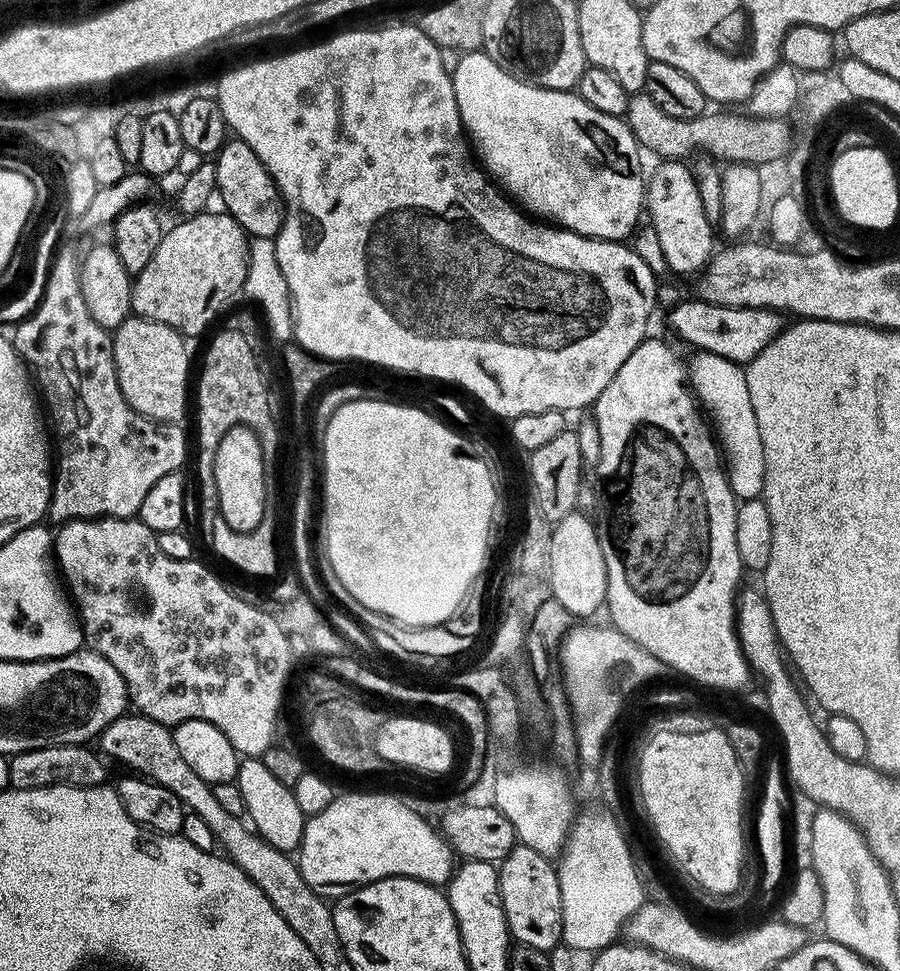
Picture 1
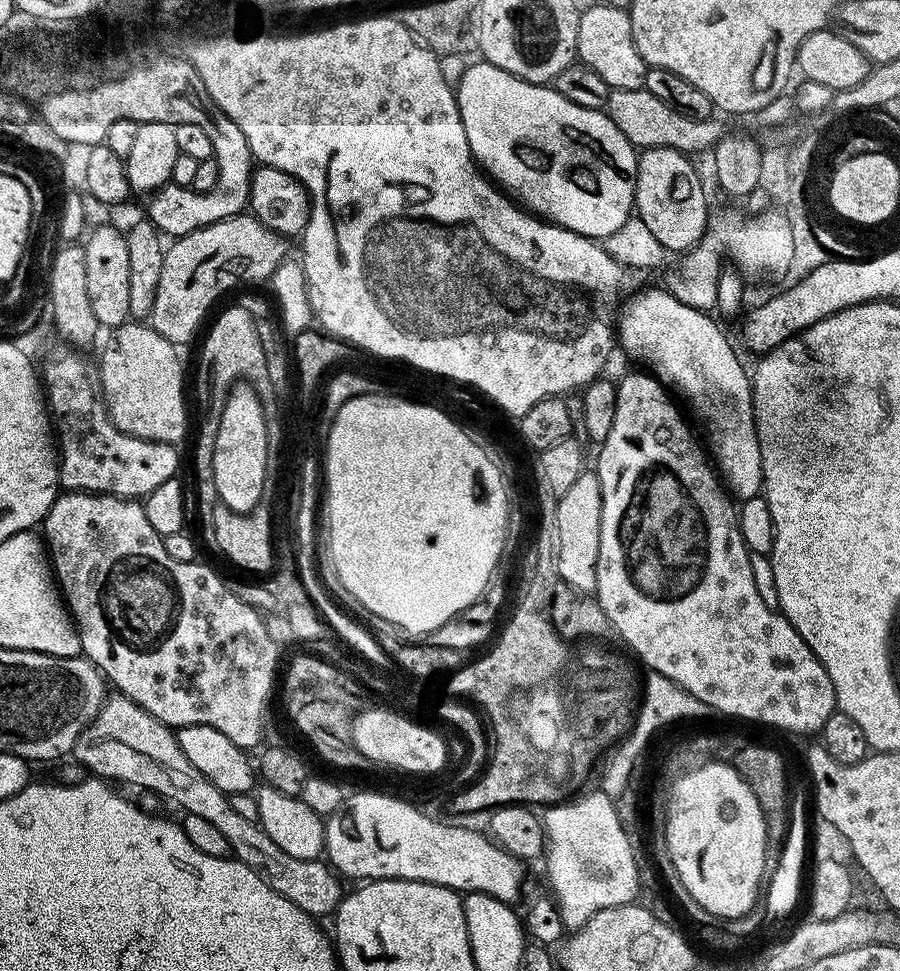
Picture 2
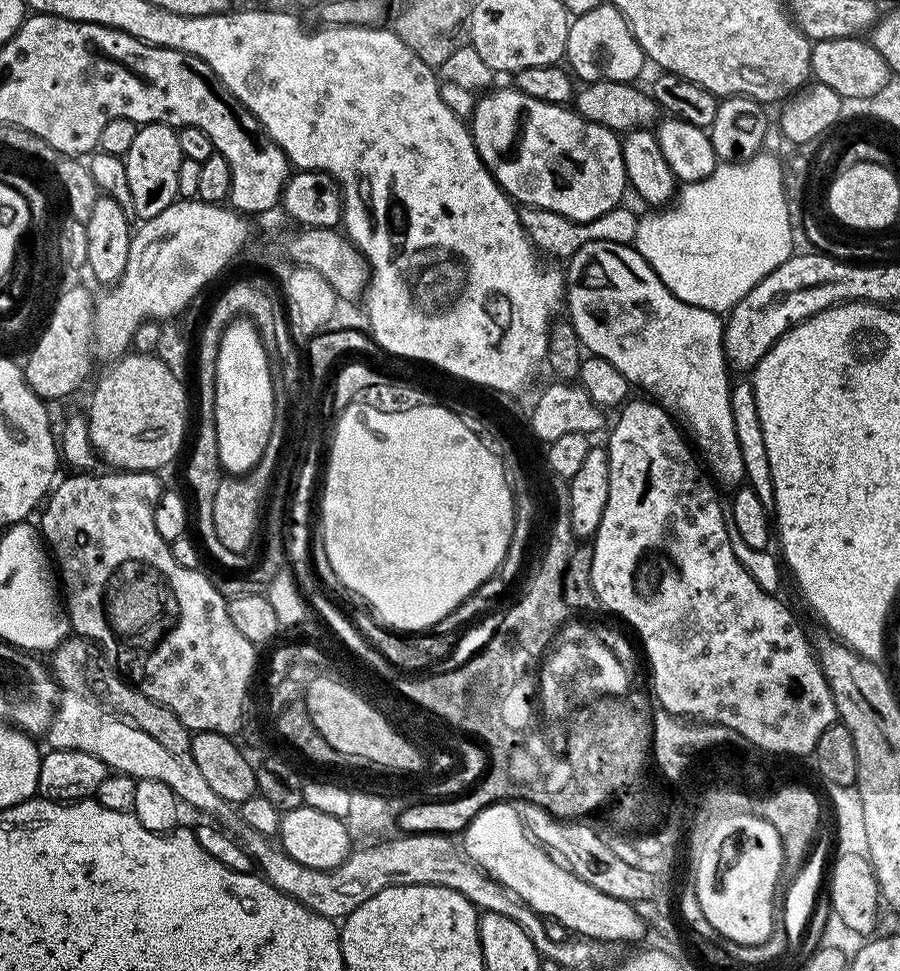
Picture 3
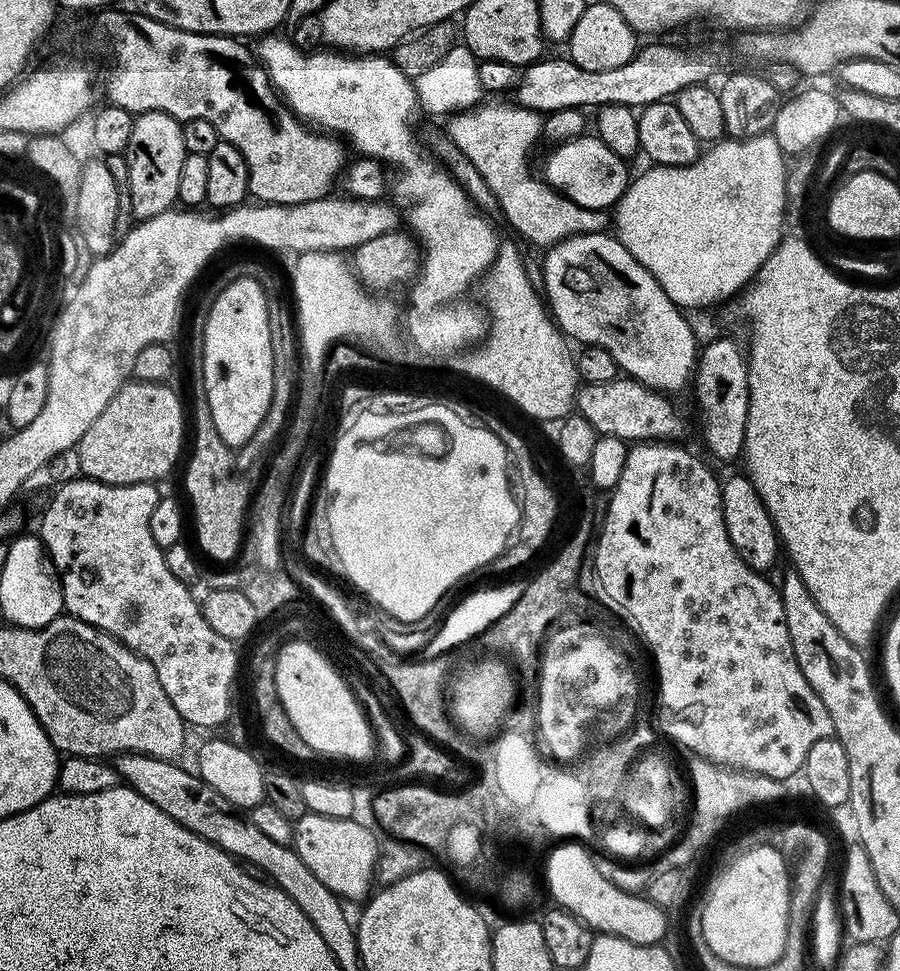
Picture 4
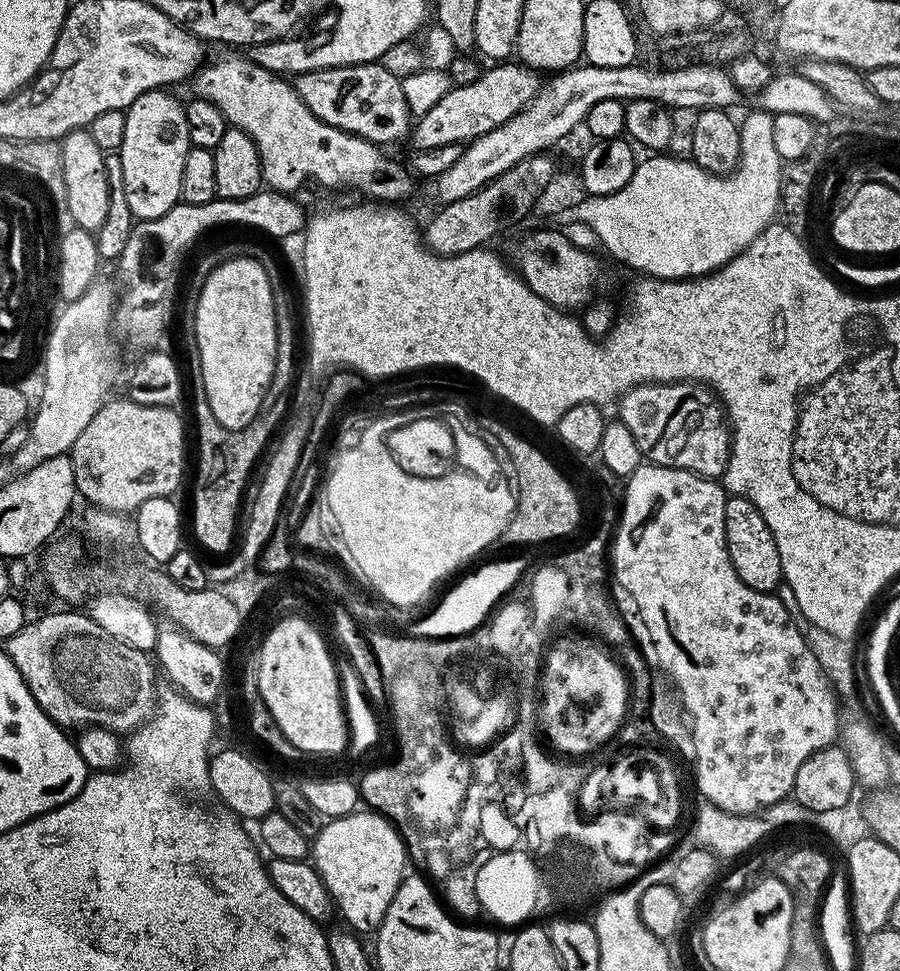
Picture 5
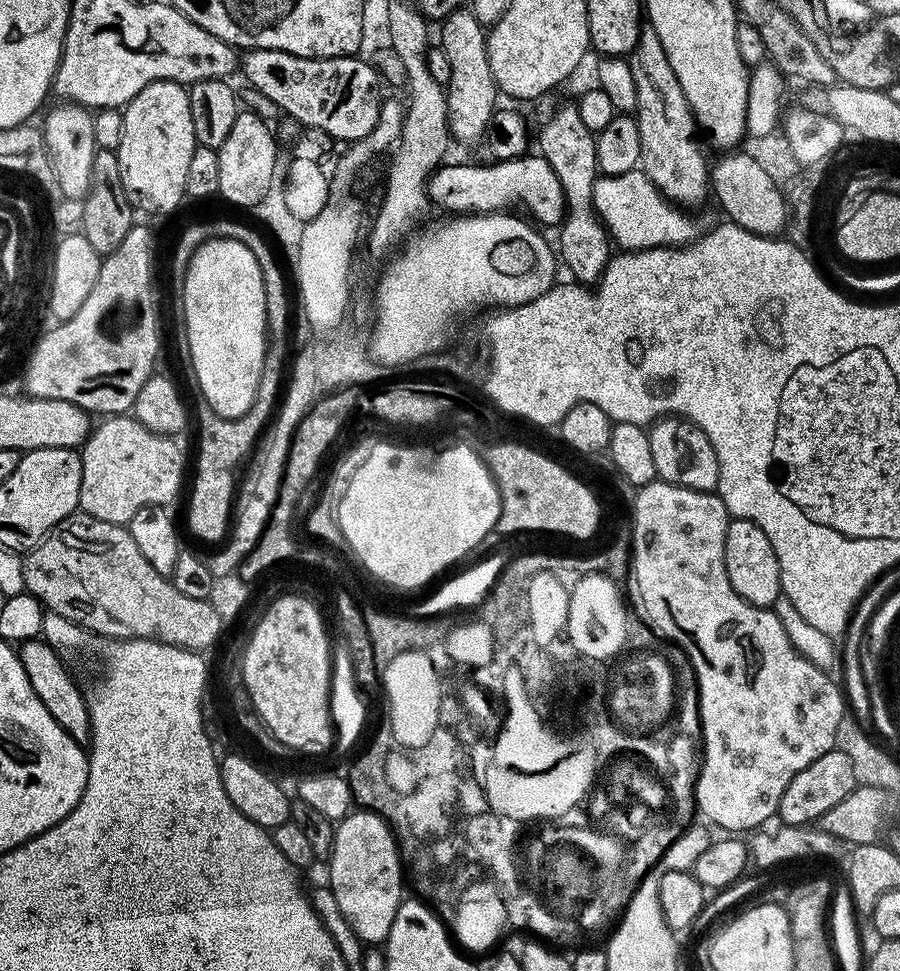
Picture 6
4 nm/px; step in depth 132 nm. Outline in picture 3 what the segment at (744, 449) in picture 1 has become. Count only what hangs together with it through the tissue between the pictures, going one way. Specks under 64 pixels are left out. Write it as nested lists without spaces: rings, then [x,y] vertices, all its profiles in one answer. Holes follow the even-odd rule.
[[[588,242],[569,256],[566,265],[566,316],[577,332],[581,345],[591,355],[606,358],[610,366],[617,368],[627,378],[629,385],[636,387],[637,384],[644,391],[641,393],[647,394],[661,408],[674,414],[717,485],[725,484],[728,490],[743,485],[742,453],[735,434],[734,414],[731,413],[730,365],[724,359],[724,324],[721,317],[675,297],[631,243]]]

